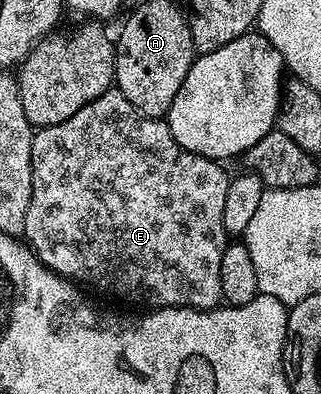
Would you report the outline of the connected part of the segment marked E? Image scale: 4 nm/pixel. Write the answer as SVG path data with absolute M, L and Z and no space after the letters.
M112 87L106 91L101 97L97 97L93 101L89 101L89 105L85 105L81 109L77 109L77 113L73 113L73 117L69 117L69 121L61 121L61 125L53 125L52 127L41 127L34 132L32 137L32 181L31 196L29 197L29 209L25 213L25 225L23 226L23 235L29 244L35 256L38 257L46 265L50 271L55 271L68 281L74 281L76 284L84 285L88 283L91 287L100 287L103 291L108 291L111 295L116 295L119 299L131 303L134 299L143 299L148 295L152 299L152 304L162 305L165 307L196 307L199 311L209 311L213 307L220 306L224 302L221 291L221 257L225 247L229 243L227 230L221 225L221 216L225 210L225 193L229 190L228 172L223 172L224 164L222 162L206 159L203 155L195 155L192 151L186 151L181 145L177 145L177 141L173 137L173 133L169 129L169 125L163 119L146 119L144 115L133 109L133 105L129 105L129 101L122 95L118 88Z

